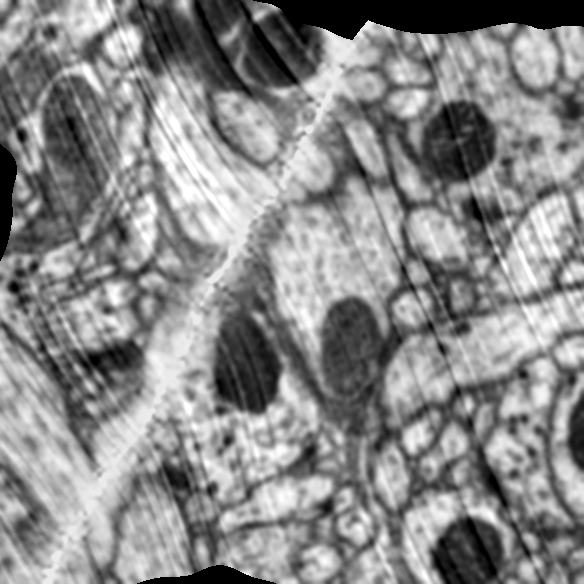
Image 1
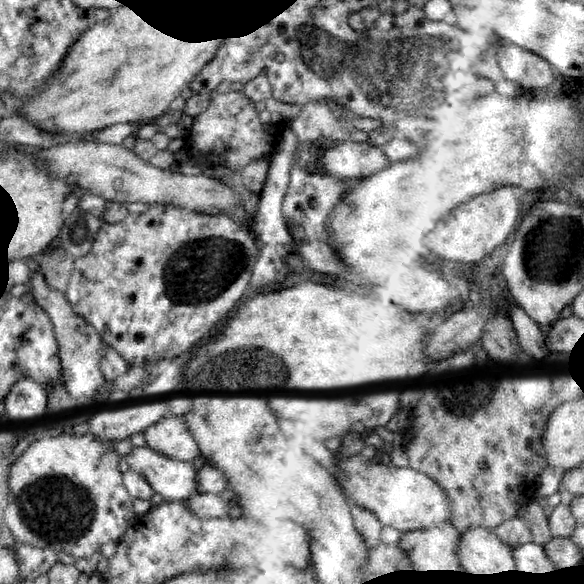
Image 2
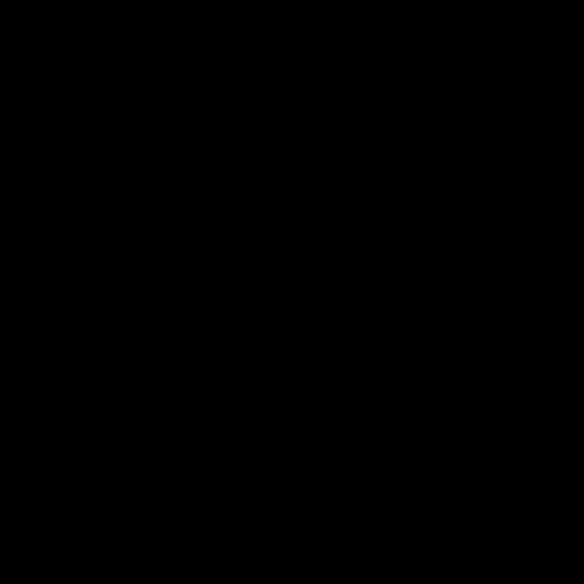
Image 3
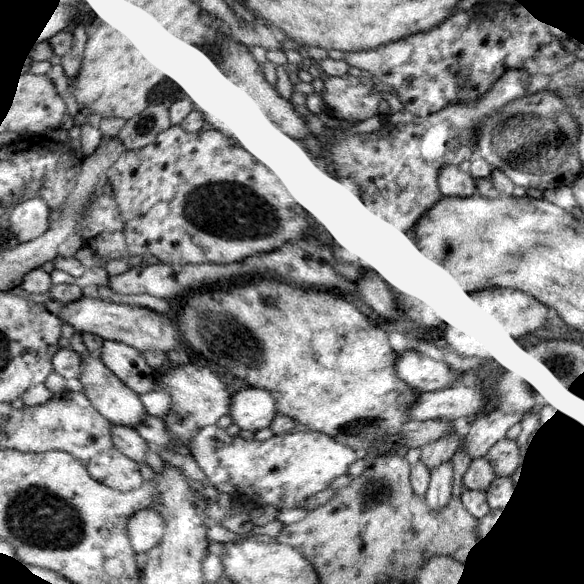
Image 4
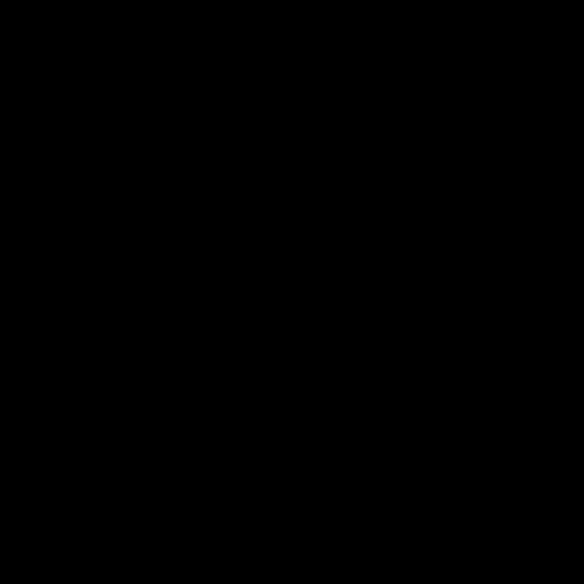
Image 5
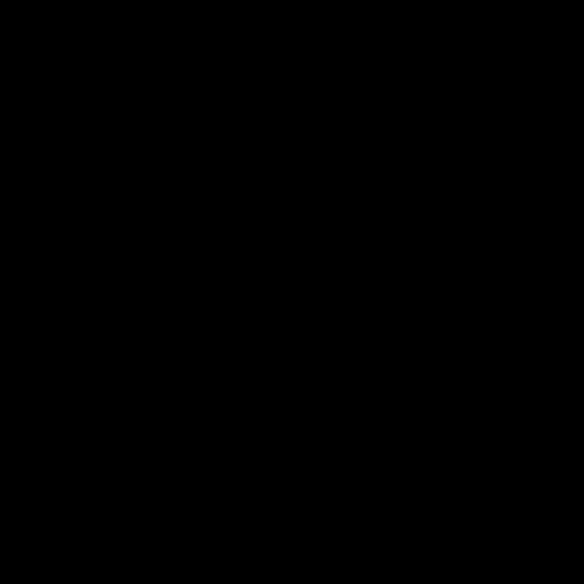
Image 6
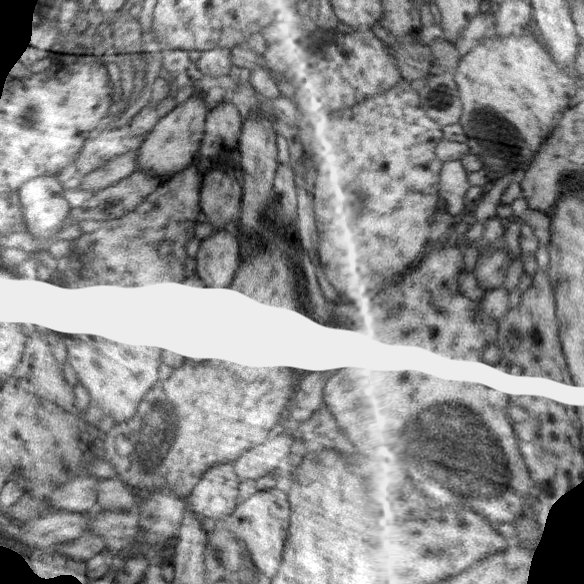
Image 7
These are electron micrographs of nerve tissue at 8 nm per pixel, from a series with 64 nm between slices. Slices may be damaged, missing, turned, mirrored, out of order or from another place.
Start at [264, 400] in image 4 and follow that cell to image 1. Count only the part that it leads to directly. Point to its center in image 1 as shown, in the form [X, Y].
[412, 308]

